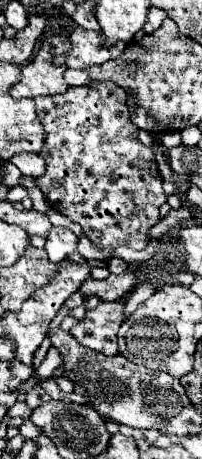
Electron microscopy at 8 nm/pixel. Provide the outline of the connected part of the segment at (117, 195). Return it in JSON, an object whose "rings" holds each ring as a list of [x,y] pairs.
{"rings":[[[97,81],[83,87],[71,87],[63,95],[39,97],[37,117],[45,127],[47,139],[39,155],[45,159],[47,171],[37,179],[37,187],[43,191],[47,203],[71,217],[83,227],[83,235],[97,249],[115,249],[117,245],[127,245],[131,249],[145,249],[149,227],[159,221],[159,207],[167,201],[163,191],[163,179],[157,169],[155,153],[151,147],[143,145],[137,137],[137,127],[129,119],[127,111],[127,91],[123,91],[113,81]]]}

